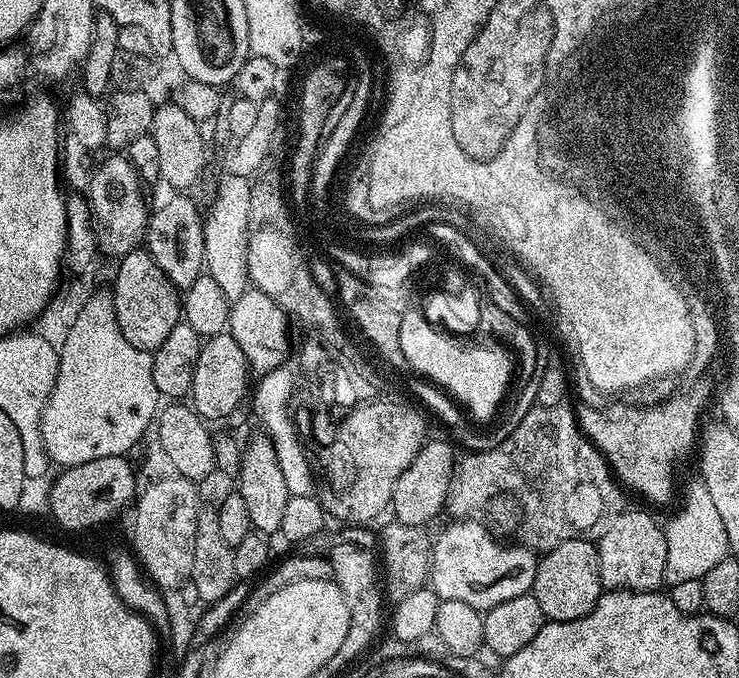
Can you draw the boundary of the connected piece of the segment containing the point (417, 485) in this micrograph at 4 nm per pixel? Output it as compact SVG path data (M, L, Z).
M429 439L422 451L414 458L414 462L410 462L410 466L406 466L406 470L402 470L402 474L398 474L392 487L390 505L390 512L396 515L393 516L395 523L424 528L439 512L445 511L452 474L458 463L457 449L447 439L445 440Z

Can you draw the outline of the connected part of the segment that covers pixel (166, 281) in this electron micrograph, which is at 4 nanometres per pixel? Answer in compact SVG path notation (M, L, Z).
M143 247L119 257L117 264L116 281L110 285L110 291L118 326L130 346L151 354L166 342L170 330L182 323L181 289L174 287L162 266Z

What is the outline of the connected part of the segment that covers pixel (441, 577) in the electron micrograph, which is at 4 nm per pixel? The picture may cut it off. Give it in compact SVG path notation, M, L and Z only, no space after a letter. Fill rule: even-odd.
M453 519L435 537L432 545L432 566L430 569L430 587L441 600L466 602L466 606L474 606L487 610L502 602L510 602L510 598L527 596L532 591L534 574L538 563L537 553L530 548L509 546L493 536L484 525L473 520Z

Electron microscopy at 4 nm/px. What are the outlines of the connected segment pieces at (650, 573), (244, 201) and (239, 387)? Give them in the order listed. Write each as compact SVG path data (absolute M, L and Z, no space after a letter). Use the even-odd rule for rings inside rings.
M631 510L619 512L603 525L599 536L596 553L600 582L605 589L655 592L665 583L666 538L663 527L659 523L656 525L650 513Z
M225 174L216 192L216 201L204 222L204 266L206 275L218 282L222 294L233 302L250 288L247 270L248 219L251 218L252 184L247 179Z
M225 330L219 332L216 336L207 337L200 346L198 366L194 366L194 382L192 383L192 391L190 393L191 407L196 409L198 415L201 416L205 422L213 422L212 420L221 420L221 422L227 421L231 411L241 407L249 395L250 382L248 386L248 378L250 379L250 371L246 355L242 354L241 347L238 346L237 342L234 342L234 338L230 332Z

